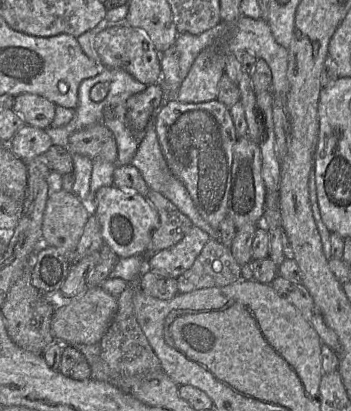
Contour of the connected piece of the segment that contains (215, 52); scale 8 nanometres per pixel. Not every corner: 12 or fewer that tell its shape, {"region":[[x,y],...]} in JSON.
{"region":[[228,29],[199,53],[182,81],[182,103],[216,100]]}

